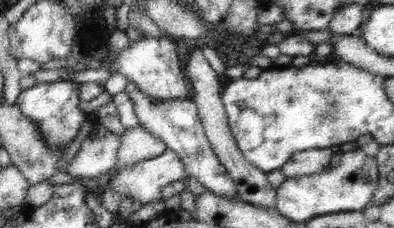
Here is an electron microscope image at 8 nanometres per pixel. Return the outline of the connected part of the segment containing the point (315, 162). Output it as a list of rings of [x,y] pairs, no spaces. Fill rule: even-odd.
[[[331,148],[296,152],[296,154],[292,154],[290,160],[279,170],[282,171],[286,179],[317,174],[323,169],[330,167],[334,154]]]

